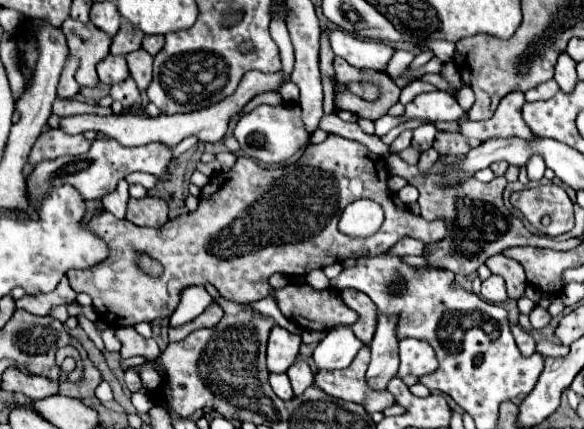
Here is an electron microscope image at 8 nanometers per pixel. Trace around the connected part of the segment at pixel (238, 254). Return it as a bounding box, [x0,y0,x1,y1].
[67,135,445,327]

